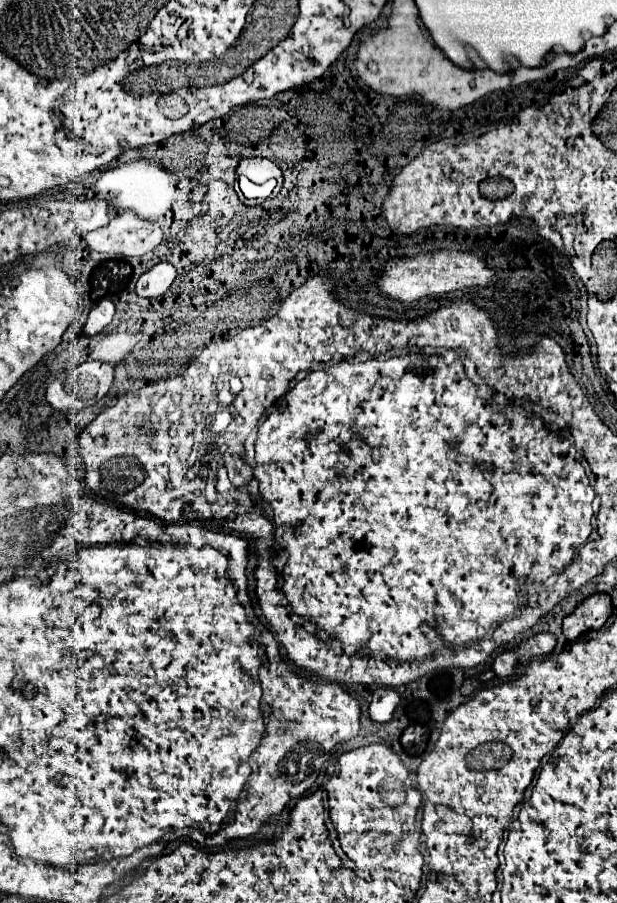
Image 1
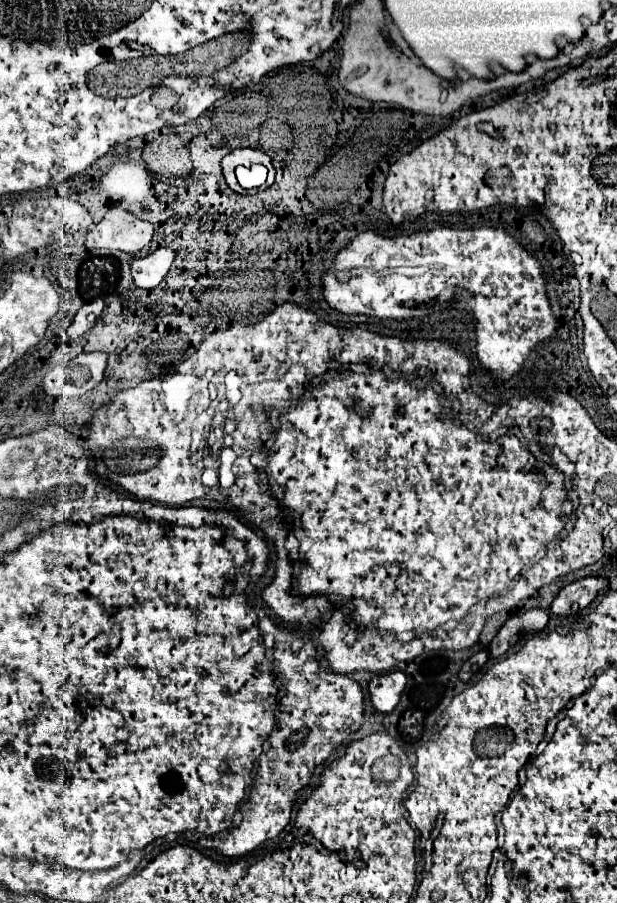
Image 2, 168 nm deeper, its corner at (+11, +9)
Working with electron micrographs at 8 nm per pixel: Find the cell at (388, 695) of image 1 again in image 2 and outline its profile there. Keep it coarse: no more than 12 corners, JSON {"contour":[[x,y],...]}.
{"contour":[[404,672],[374,676],[370,702],[378,712],[392,712],[406,686]]}

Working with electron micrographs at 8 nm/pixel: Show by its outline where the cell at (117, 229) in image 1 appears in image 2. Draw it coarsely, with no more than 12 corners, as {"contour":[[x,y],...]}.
{"contour":[[114,206],[88,230],[86,246],[134,254],[152,224]]}

